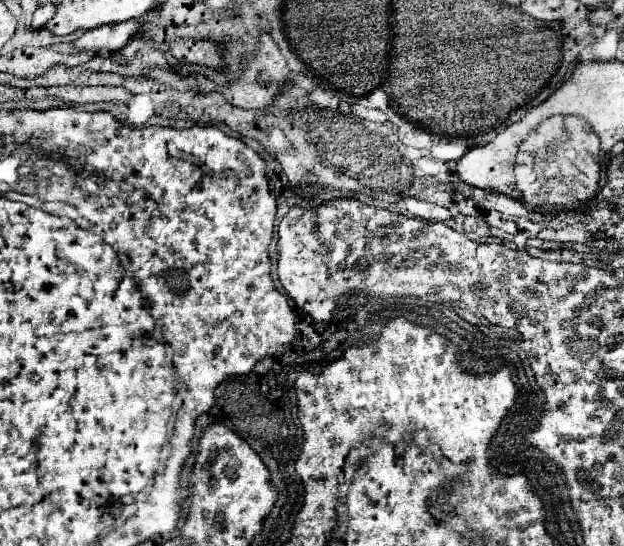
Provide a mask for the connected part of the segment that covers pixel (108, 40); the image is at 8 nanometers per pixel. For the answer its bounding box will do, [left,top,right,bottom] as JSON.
[72,20,140,52]

